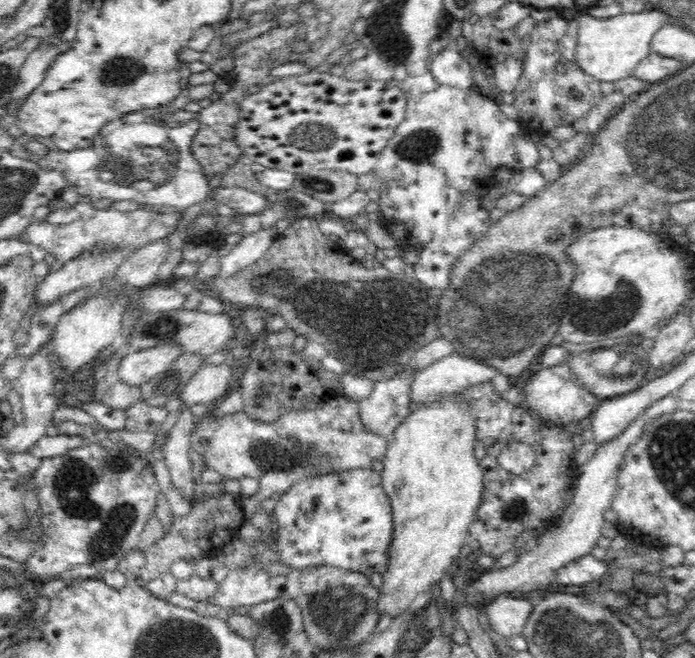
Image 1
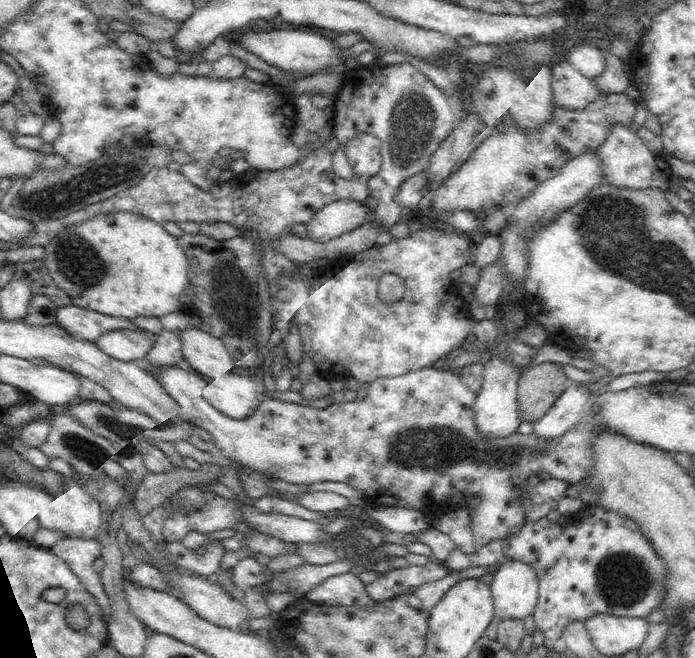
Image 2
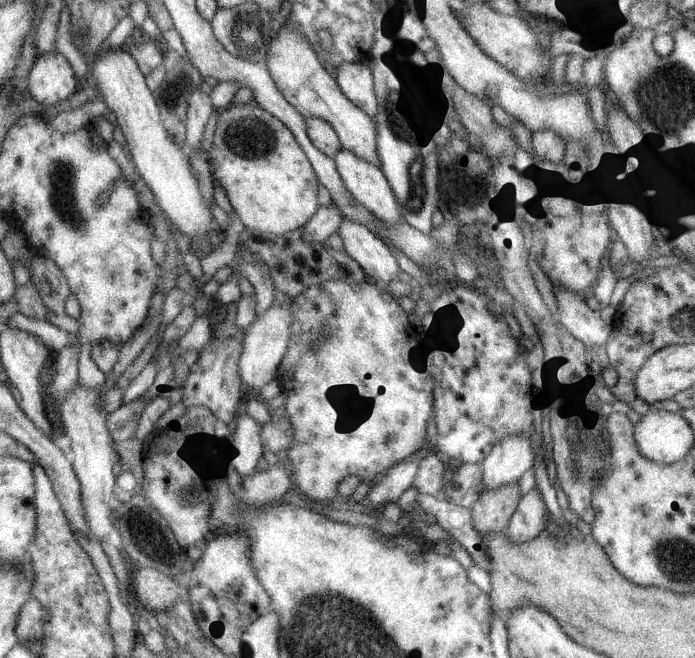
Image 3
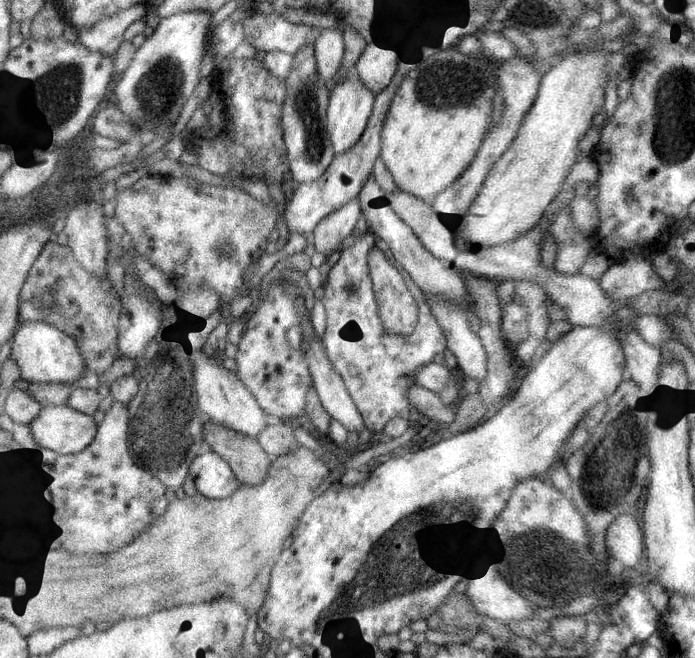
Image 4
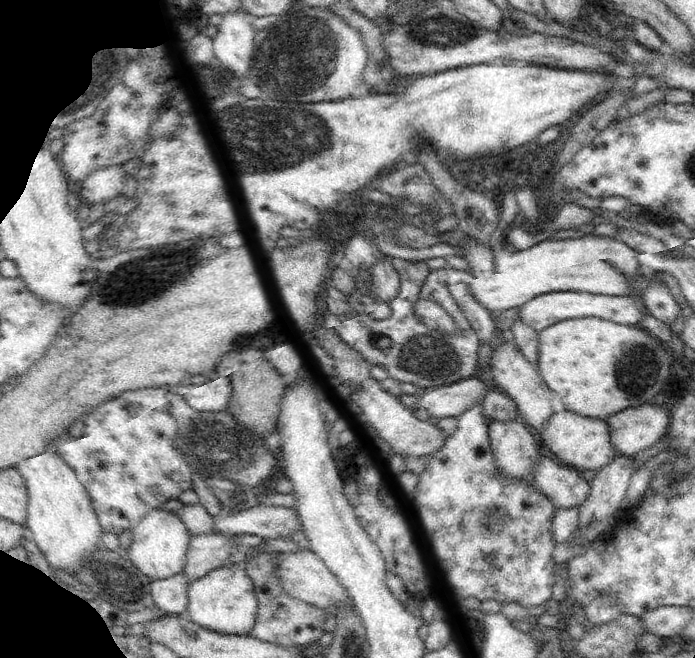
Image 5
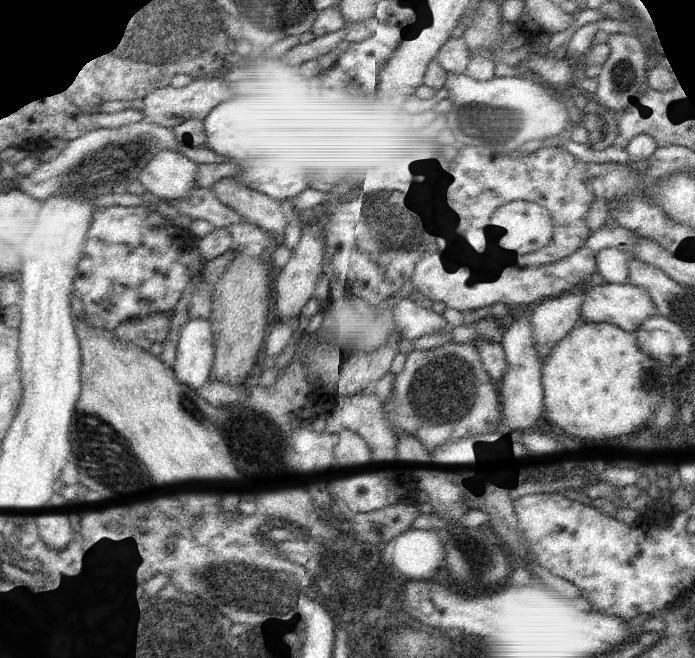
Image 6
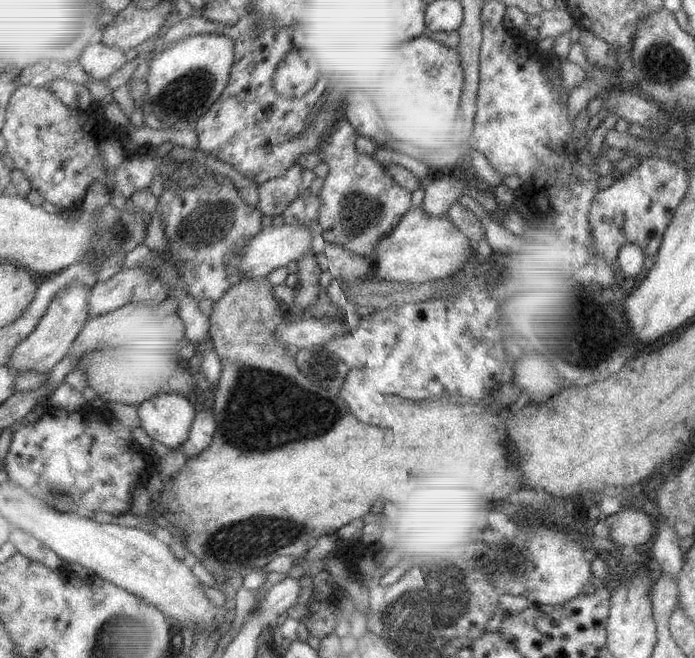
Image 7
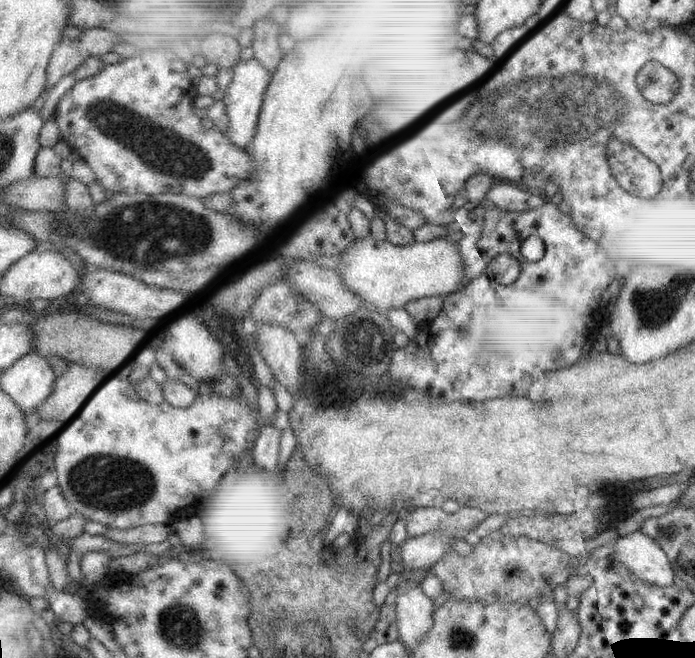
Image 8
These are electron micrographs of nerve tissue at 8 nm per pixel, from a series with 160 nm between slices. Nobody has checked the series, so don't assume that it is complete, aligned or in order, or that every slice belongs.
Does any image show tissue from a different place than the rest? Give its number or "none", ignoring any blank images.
1

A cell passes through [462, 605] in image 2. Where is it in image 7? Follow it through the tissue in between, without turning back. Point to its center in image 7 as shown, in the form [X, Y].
[3, 293]

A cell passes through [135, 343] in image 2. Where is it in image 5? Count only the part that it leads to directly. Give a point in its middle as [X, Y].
[635, 430]

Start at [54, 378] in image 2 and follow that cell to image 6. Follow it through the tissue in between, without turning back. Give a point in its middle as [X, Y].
[437, 276]

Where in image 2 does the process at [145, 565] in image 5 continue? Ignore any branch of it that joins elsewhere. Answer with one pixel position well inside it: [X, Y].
[515, 587]

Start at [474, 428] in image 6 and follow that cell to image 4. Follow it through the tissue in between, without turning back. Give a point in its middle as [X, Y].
[375, 366]

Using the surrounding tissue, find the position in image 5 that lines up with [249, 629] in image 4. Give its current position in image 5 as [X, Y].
[85, 270]

